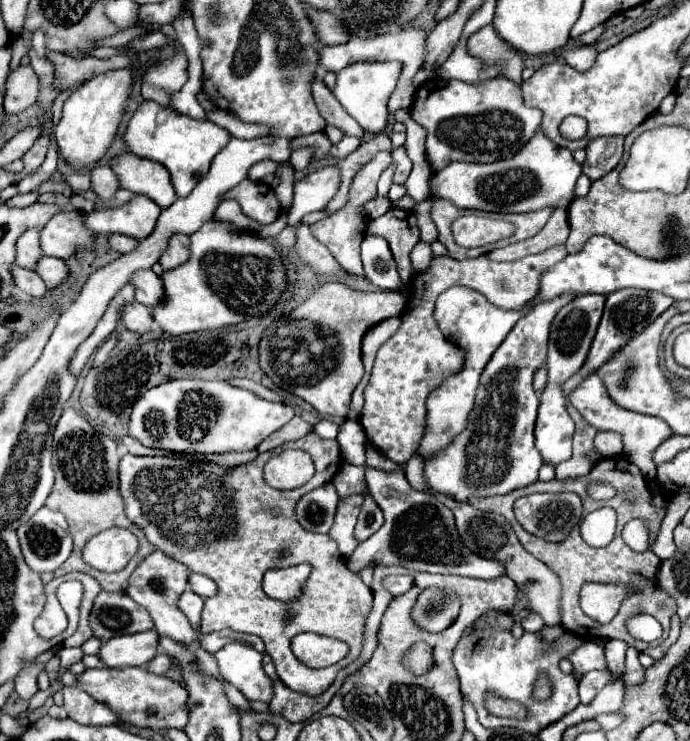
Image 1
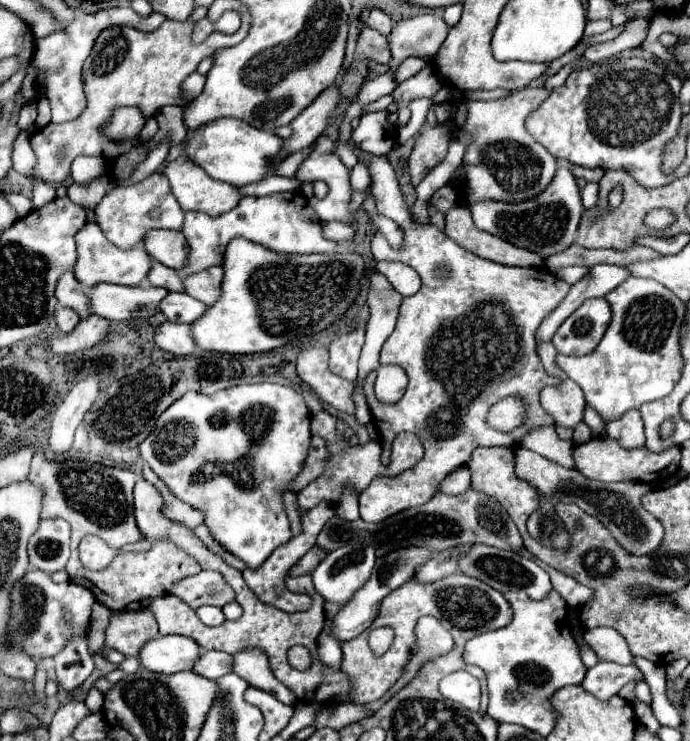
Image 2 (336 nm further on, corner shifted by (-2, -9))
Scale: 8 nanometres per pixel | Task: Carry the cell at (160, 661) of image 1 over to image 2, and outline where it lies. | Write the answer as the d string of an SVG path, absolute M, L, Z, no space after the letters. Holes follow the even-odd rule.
M205 651L201 655L201 659L197 659L197 663L193 665L193 671L207 679L219 679L231 671L231 661L233 661L233 657L229 653Z

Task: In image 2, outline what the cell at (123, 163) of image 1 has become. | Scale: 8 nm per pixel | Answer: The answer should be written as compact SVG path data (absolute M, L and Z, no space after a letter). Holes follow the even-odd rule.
M177 157L175 161L169 161L161 173L165 175L165 179L169 181L169 187L175 195L175 199L181 203L181 207L185 211L201 211L205 215L223 215L225 211L231 211L237 201L241 199L237 193L237 187L229 185L229 183L221 183L221 181L213 181L201 167L197 167L193 161L185 159L185 157Z

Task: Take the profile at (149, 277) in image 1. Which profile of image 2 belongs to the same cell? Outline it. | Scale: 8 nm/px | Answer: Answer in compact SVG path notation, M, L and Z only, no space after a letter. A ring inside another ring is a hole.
M169 293L161 301L161 313L173 323L193 323L207 309L205 303L189 297L187 293Z

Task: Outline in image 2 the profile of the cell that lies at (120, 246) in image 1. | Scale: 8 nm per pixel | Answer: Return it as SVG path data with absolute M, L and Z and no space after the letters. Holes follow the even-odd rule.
M151 261L147 281L149 281L149 285L165 287L167 291L183 291L183 283L181 283L181 277L177 275L177 271L161 265L159 261Z

